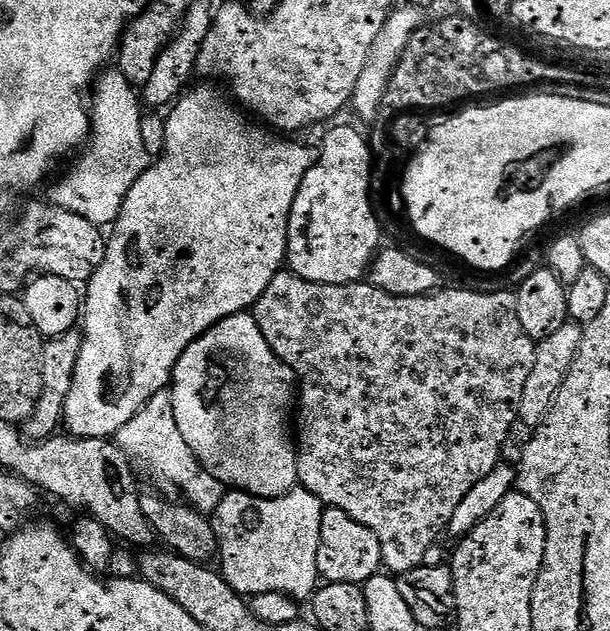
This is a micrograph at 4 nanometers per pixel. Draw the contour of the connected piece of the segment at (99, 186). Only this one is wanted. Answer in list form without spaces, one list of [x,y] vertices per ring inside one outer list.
[[[106,69],[97,76],[91,91],[91,142],[72,160],[73,168],[54,185],[51,201],[56,207],[67,209],[102,229],[117,222],[131,185],[143,177],[151,162],[143,145],[142,114],[138,88],[129,84],[122,71]]]

